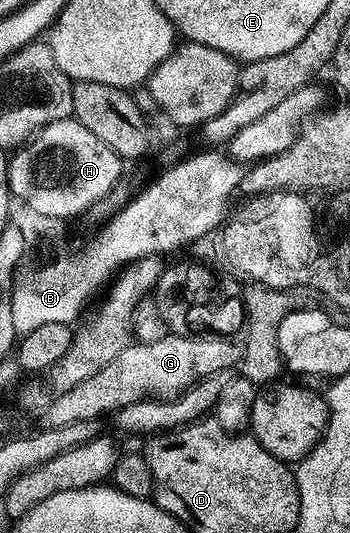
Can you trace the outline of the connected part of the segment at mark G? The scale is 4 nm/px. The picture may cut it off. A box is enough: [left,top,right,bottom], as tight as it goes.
[46,335,242,427]

